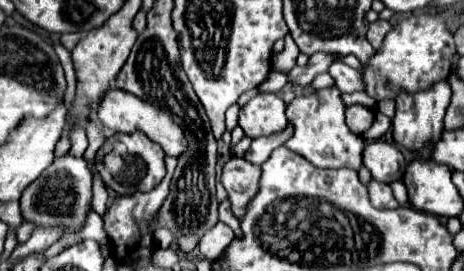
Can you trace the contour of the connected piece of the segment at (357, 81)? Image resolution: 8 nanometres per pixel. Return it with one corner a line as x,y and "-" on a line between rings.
341,60
333,62
329,68
329,74
335,78
335,84
341,92
351,94
351,92
365,92
365,80
363,80
363,72
349,68
347,64
343,64

